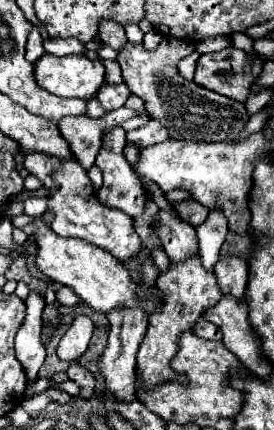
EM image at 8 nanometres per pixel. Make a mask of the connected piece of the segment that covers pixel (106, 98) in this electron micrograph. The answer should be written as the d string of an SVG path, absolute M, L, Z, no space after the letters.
M105 83L105 85L97 91L95 99L99 101L99 105L101 105L105 111L113 111L113 109L119 109L119 107L125 105L129 93L131 93L131 91L127 89L125 83L121 83L121 85L107 85L107 83Z

